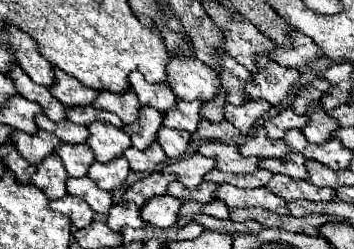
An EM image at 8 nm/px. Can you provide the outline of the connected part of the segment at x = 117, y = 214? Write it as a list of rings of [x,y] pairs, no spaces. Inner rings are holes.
[[[120,203],[120,205],[112,205],[108,211],[108,219],[106,219],[108,227],[112,231],[120,231],[122,227],[144,227],[146,223],[140,217],[140,209],[134,207],[134,203]]]

